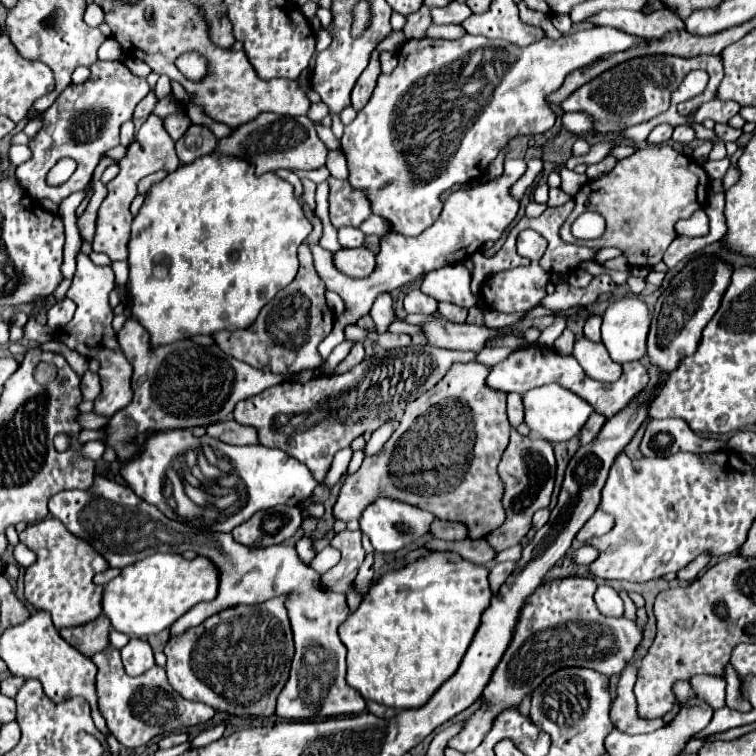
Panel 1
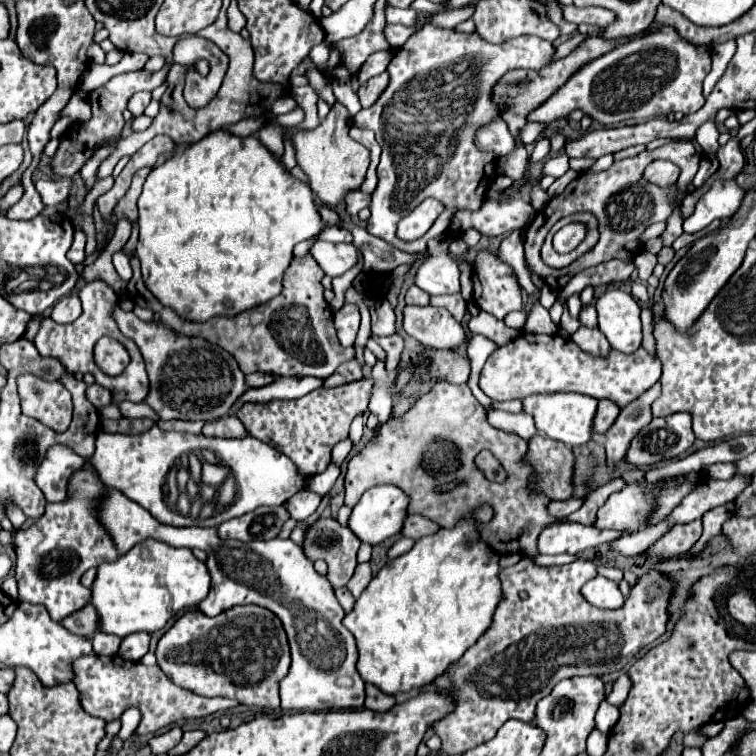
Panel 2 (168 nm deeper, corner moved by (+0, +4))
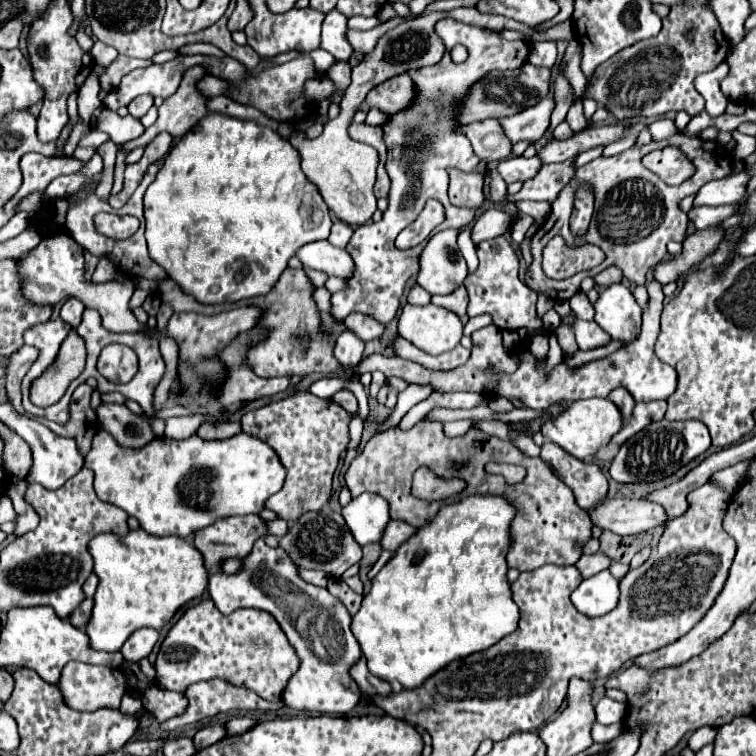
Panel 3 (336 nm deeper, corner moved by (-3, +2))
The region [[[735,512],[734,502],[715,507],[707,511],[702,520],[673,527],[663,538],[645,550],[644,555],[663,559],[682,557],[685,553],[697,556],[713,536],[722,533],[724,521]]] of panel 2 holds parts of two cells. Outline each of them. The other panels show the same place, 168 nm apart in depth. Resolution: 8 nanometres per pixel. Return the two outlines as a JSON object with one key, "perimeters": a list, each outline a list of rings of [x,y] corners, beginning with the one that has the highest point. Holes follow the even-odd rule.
{"perimeters":[[[[734,502],[715,507],[715,509],[711,509],[711,511],[707,511],[707,513],[702,517],[701,538],[699,538],[697,543],[693,545],[689,555],[697,556],[700,554],[700,552],[705,549],[707,542],[709,542],[713,536],[720,535],[720,533],[722,533],[724,521],[731,517],[735,512],[736,505],[734,505]]],[[[695,520],[685,525],[677,525],[668,531],[665,536],[652,547],[645,550],[645,557],[656,556],[658,558],[670,559],[682,557],[689,553],[697,540],[701,538],[702,520]]]]}

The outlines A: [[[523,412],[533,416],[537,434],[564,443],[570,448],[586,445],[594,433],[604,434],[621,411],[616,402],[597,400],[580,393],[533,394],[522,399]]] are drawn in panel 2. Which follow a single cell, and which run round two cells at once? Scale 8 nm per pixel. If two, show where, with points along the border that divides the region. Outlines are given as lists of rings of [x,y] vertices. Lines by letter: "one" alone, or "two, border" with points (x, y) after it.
A: two, border (599, 400), (592, 421), (594, 432)

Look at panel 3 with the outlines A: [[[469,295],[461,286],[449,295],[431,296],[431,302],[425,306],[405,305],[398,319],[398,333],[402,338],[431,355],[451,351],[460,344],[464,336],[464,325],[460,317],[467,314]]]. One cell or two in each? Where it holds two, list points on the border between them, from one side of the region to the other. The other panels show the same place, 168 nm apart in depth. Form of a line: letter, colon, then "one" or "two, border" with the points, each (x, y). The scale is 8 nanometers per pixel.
A: two, border (430, 302), (451, 310), (459, 318)

